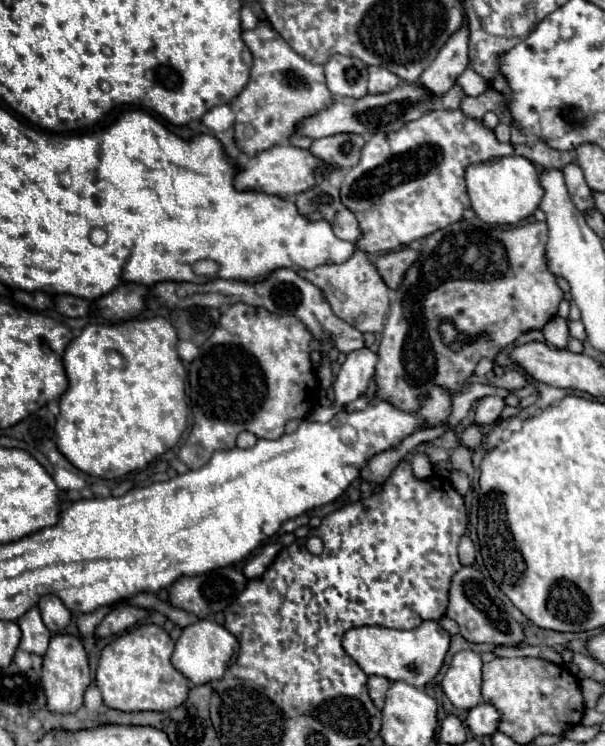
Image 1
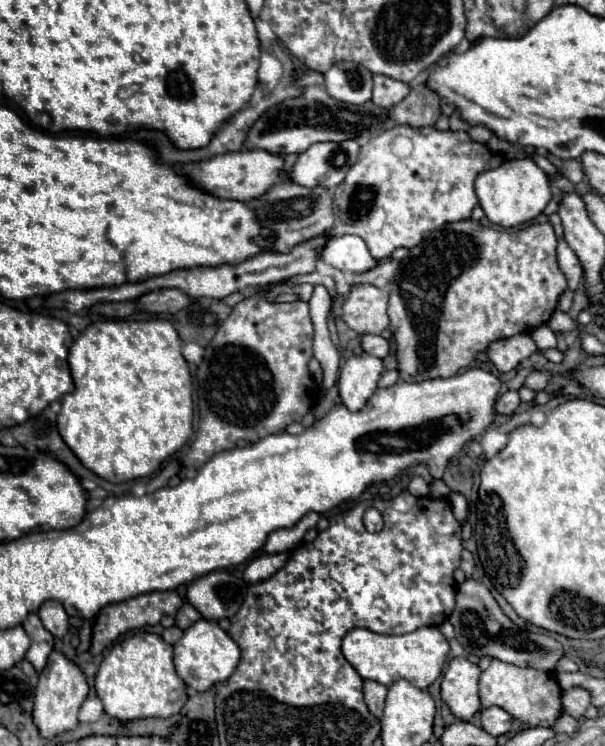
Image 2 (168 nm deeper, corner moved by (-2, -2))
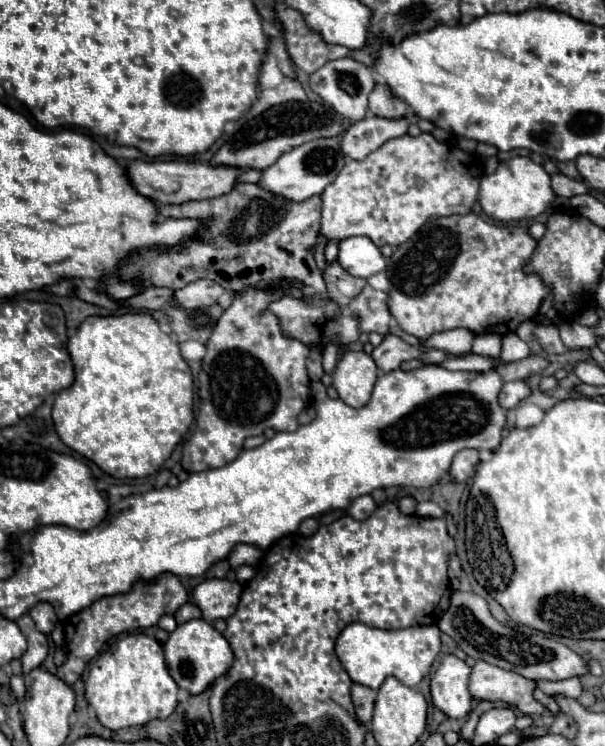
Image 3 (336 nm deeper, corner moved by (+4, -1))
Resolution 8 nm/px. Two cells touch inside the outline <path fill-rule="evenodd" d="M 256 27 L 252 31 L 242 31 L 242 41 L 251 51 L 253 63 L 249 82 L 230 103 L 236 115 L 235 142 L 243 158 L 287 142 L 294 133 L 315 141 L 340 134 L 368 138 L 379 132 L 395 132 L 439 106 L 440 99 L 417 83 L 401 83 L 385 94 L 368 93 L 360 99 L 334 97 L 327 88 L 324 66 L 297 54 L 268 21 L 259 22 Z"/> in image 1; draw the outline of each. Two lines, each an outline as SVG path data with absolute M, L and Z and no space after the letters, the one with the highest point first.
M268 21L259 22L256 27L252 31L242 31L242 41L251 51L253 63L249 82L230 103L236 115L235 142L243 158L287 142L302 117L313 116L333 104L334 99L327 88L324 66L313 64L297 54Z
M401 83L385 94L368 93L360 99L334 97L333 104L318 110L313 116L302 117L295 126L294 133L311 138L312 141L340 134L354 134L368 138L379 132L395 132L409 121L417 120L417 117L436 109L439 103L440 99L430 95L430 92L417 83Z

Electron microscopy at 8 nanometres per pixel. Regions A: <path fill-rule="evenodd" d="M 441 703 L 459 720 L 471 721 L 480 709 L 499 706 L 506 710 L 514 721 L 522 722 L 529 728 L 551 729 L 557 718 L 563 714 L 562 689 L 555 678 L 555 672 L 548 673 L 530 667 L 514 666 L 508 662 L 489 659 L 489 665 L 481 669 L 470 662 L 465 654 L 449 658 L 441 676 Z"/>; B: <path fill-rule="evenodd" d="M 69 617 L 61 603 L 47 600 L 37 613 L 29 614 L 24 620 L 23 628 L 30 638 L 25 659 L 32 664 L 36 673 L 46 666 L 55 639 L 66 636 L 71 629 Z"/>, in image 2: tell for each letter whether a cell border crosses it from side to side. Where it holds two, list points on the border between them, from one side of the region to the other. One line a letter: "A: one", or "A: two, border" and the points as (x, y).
A: two, border (482, 669), (477, 682), (479, 703), (482, 708)
B: two, border (35, 613), (38, 615), (42, 625), (56, 637)

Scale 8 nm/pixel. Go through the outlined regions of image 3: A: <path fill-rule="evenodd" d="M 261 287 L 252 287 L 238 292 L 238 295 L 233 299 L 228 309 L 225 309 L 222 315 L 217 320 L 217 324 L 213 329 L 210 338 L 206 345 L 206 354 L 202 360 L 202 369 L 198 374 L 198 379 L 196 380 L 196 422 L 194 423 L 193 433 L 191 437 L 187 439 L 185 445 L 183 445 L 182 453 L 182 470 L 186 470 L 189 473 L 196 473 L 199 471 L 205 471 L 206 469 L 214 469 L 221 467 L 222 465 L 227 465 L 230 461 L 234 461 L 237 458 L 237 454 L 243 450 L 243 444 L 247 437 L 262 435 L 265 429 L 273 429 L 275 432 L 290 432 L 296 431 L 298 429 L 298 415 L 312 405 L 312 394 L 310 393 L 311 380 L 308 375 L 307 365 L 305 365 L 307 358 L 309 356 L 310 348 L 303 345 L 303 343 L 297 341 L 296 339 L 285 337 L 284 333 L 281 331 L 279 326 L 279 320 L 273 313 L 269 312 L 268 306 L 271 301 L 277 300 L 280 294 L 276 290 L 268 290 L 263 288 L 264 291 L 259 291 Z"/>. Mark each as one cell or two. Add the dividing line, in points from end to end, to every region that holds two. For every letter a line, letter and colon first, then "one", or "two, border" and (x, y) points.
A: one

